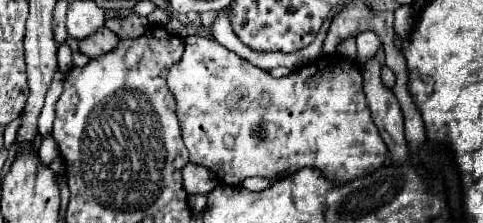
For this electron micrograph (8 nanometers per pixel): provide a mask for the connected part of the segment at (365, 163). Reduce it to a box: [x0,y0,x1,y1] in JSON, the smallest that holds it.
[167,36,387,186]

